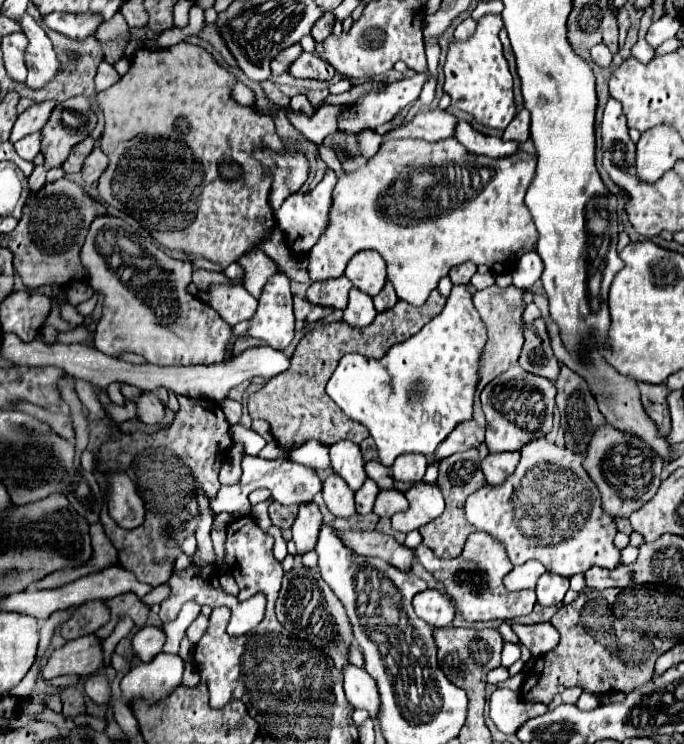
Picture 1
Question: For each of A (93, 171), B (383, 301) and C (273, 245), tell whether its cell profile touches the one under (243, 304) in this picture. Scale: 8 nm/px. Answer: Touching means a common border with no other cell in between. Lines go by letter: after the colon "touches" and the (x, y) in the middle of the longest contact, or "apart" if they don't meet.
A: apart
B: apart
C: apart

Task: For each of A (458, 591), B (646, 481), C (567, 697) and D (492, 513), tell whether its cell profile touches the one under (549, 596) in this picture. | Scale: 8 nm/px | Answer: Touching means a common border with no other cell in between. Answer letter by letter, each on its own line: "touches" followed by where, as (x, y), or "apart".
A: touches (535, 595)
B: apart
C: apart
D: touches (558, 574)

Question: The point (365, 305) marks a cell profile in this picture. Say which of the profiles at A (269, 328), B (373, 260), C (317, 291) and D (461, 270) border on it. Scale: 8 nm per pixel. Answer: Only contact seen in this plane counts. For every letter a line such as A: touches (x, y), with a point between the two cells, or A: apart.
A: apart
B: touches (362, 291)
C: touches (348, 299)
D: apart

